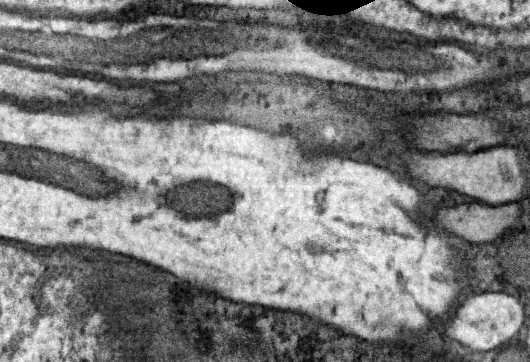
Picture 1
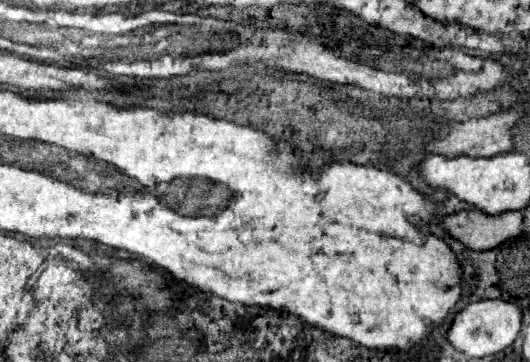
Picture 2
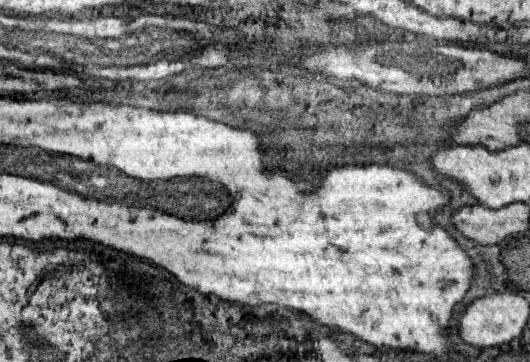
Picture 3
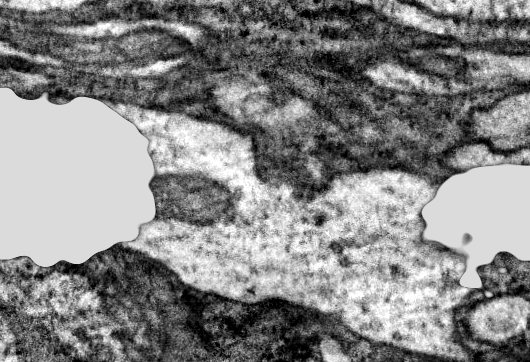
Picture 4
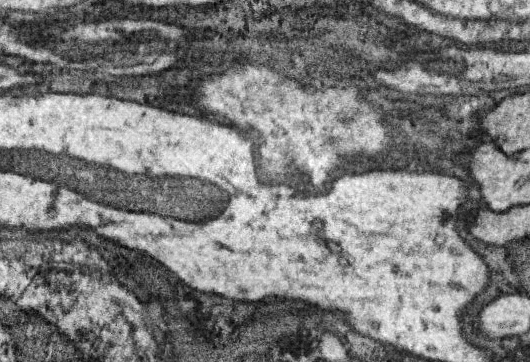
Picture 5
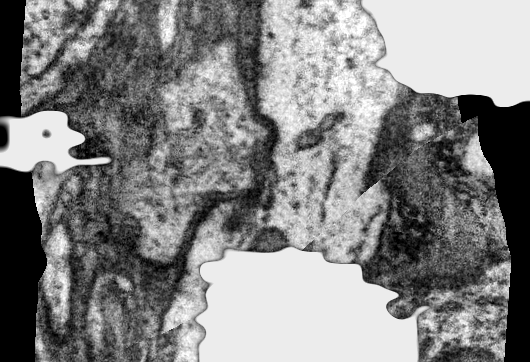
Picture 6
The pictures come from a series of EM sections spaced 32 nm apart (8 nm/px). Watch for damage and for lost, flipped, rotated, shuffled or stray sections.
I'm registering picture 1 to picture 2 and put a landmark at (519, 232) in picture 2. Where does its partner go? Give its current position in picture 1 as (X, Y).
(520, 224)

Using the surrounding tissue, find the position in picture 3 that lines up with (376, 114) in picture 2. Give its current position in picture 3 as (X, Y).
(374, 111)

